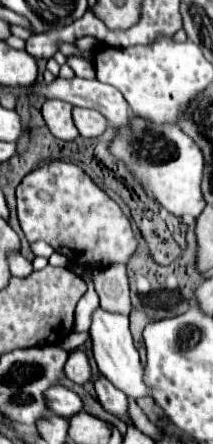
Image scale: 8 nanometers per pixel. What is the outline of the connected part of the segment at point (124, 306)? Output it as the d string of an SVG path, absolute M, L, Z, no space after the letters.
M115 263L111 267L101 267L91 273L93 287L99 295L101 307L113 313L129 315L131 299L129 299L129 279L123 263Z

